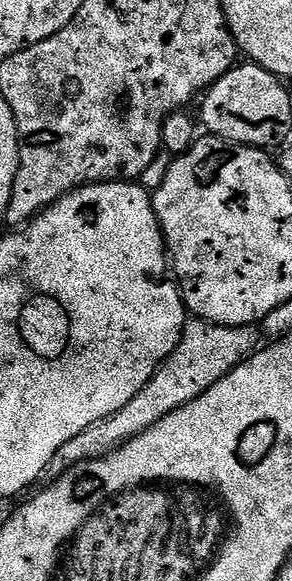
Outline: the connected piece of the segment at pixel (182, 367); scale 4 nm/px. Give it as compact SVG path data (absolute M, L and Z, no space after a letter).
M198 318L192 319L183 329L183 337L177 350L173 350L170 358L158 368L151 381L139 391L137 398L133 398L129 406L117 410L117 414L89 426L89 430L65 442L65 446L57 450L51 468L56 473L66 472L68 468L73 467L74 464L80 464L83 460L95 460L98 456L114 452L119 445L130 440L138 432L144 432L149 426L156 424L168 412L193 402L202 392L209 390L213 382L229 374L241 361L251 355L253 349L260 343L255 331L256 329L251 326L234 328L208 324L206 320Z

